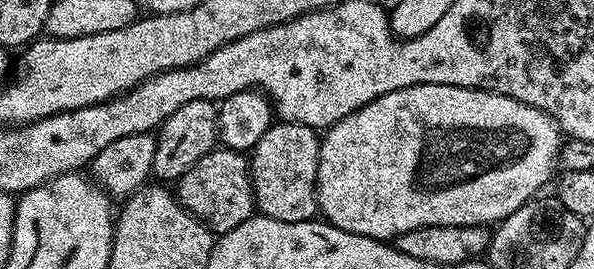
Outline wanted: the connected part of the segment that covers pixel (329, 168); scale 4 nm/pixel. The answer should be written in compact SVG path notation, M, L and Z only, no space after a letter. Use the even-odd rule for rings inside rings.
M414 85L406 89L398 89L394 93L386 93L342 117L342 121L323 132L320 140L320 156L318 157L318 177L316 178L316 205L319 214L329 223L346 233L354 233L371 239L395 240L402 233L410 233L410 229L422 229L426 225L450 225L451 227L482 227L499 225L510 213L517 211L532 199L541 194L540 191L548 182L553 182L560 162L562 132L560 126L542 109L534 109L534 105L526 105L522 101L514 101L514 97L499 95L479 87L455 87L454 85Z

